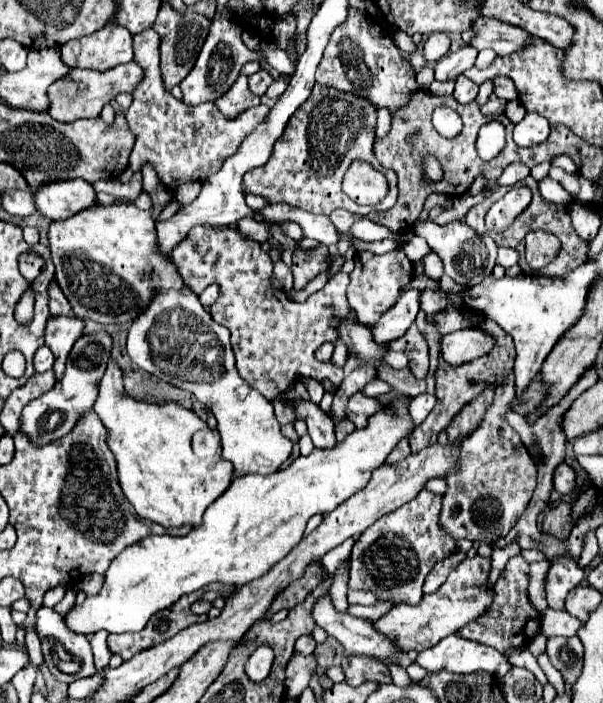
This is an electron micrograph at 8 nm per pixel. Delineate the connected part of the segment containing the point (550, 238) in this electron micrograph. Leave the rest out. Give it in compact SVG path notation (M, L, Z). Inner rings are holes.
M541 230L530 232L527 237L527 247L525 247L527 263L535 269L545 267L547 263L551 263L557 257L557 251L560 250L560 247L561 243L555 235ZM533 253L541 253L543 257L533 257Z

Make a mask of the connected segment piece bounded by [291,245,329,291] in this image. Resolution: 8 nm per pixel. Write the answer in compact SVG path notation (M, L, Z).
M321 245L311 251L303 251L299 255L293 255L293 277L295 277L295 291L303 289L315 275L323 273L329 265L325 263L327 247Z

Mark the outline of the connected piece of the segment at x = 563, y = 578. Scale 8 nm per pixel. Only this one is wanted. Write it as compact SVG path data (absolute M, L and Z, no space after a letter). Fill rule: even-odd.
M561 555L559 559L551 561L551 567L545 577L545 595L549 607L563 609L565 605L563 601L569 593L569 587L575 585L575 581L581 581L583 577L585 577L583 569L571 555Z

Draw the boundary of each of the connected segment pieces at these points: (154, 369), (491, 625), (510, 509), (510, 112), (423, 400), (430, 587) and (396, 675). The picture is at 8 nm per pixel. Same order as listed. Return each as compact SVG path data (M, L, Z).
M155 289L153 291L153 299L149 301L149 305L133 319L133 325L127 335L127 353L143 371L183 391L189 391L191 395L197 397L199 403L205 403L213 411L217 419L217 431L221 435L221 445L223 445L221 457L233 463L233 479L249 473L271 475L279 471L283 461L289 459L293 441L281 433L281 425L273 415L271 401L267 401L259 391L253 391L253 387L237 373L233 349L229 345L229 331L211 319L211 315L199 303L197 295L193 295L189 289Z
M521 555L511 557L507 561L505 569L501 571L497 583L493 585L491 607L477 621L461 627L457 631L457 635L463 639L469 639L469 641L489 645L503 655L509 655L513 649L527 647L533 641L533 637L537 635L537 631L541 629L539 613L531 607L531 603L527 599L527 571L529 571L529 563Z
M511 371L495 387L493 403L489 405L489 411L485 413L481 425L475 429L475 433L471 437L465 439L465 445L461 445L461 469L457 469L457 473L451 473L449 477L445 477L449 489L443 495L441 525L447 529L447 533L453 539L469 539L469 541L489 543L489 541L495 541L495 537L505 537L531 501L531 495L533 495L535 485L537 485L535 463L529 457L529 451L521 443L519 435L503 419L505 413L509 413L509 401L513 397L515 397L515 375Z
M513 99L513 101L509 101L507 107L505 107L505 115L507 115L507 119L515 125L515 123L519 123L519 121L525 117L525 107L521 105L519 99Z
M422 393L412 399L409 405L409 414L416 426L419 426L433 410L437 403L435 394Z
M457 551L457 553L449 555L447 559L439 561L439 563L431 569L431 573L427 575L425 585L423 585L423 593L435 593L435 591L445 583L445 577L447 577L463 559L465 559L465 553L463 553L463 551Z
M393 661L393 663L389 663L389 673L391 673L391 679L393 679L393 683L395 685L409 685L409 675L407 675L407 671L397 663L397 661Z

